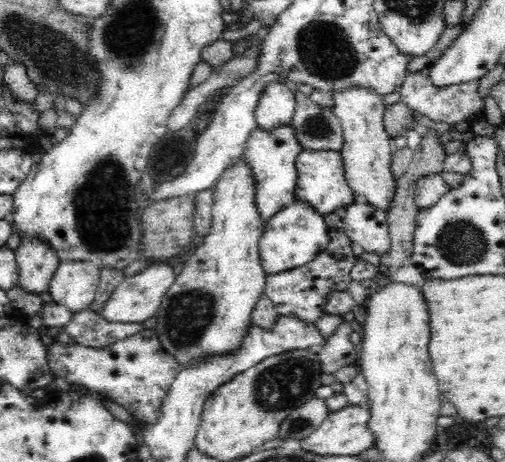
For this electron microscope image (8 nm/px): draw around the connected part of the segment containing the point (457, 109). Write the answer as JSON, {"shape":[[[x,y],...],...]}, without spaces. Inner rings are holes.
{"shape":[[[420,70],[414,73],[407,72],[398,92],[400,101],[410,109],[428,116],[437,123],[445,122],[445,124],[454,126],[461,122],[471,123],[473,120],[484,119],[485,101],[477,90],[479,90],[479,79],[436,88],[436,86],[432,86],[427,70]]]}

